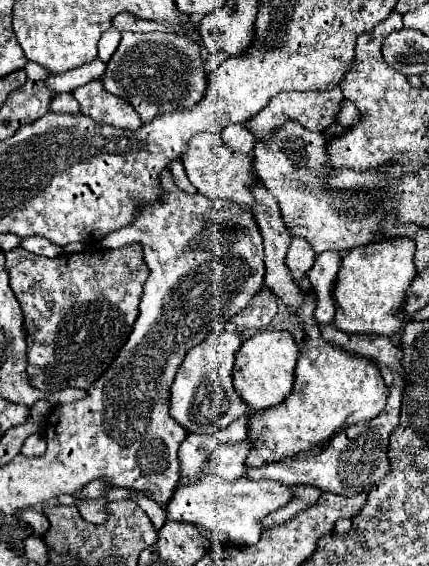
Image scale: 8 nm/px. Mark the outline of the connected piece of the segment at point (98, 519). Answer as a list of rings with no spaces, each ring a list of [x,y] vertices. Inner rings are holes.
[[[100,497],[100,499],[84,499],[84,505],[80,509],[84,509],[82,515],[86,515],[86,519],[90,523],[98,525],[98,523],[102,523],[106,519],[106,513],[104,513],[106,499],[104,497]]]

